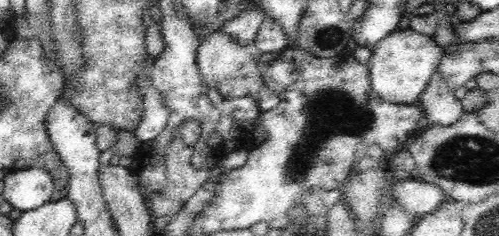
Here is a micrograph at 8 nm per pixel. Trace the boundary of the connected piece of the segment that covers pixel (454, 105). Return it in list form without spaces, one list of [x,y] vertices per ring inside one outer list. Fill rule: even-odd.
[[[438,69],[431,74],[420,97],[429,124],[451,125],[464,112],[461,101],[449,89]]]

